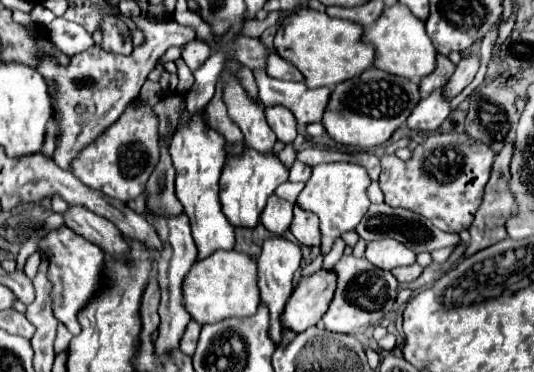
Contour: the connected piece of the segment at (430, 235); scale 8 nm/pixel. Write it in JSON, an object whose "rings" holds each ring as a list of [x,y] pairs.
{"rings":[[[371,204],[371,208],[367,210],[367,214],[363,216],[363,220],[359,222],[359,226],[355,228],[357,234],[371,242],[377,238],[395,238],[401,244],[405,244],[407,248],[411,248],[415,254],[419,252],[433,252],[437,248],[445,248],[445,246],[457,246],[459,244],[459,234],[449,234],[443,232],[439,228],[433,226],[431,220],[427,220],[425,216],[419,216],[415,212],[409,212],[405,208],[391,208],[387,204]]]}

